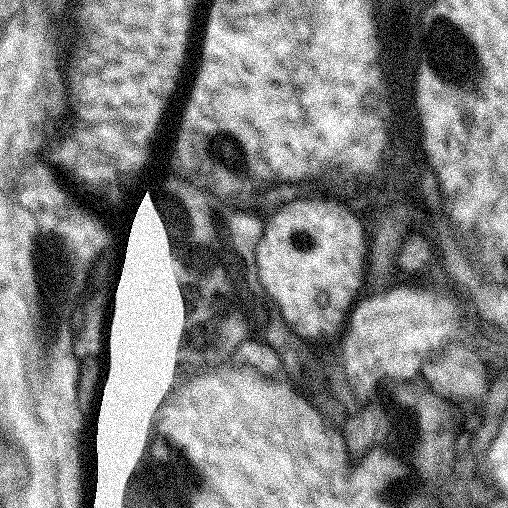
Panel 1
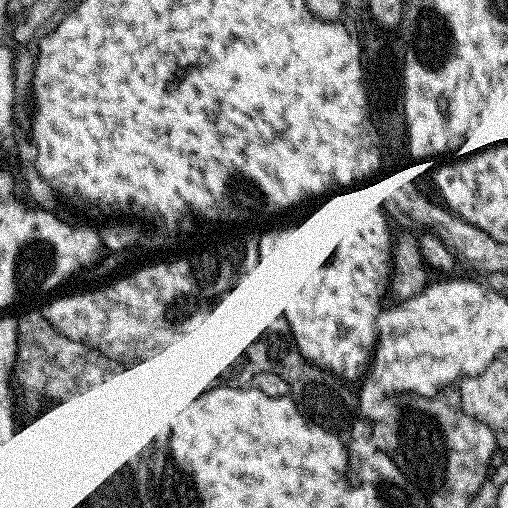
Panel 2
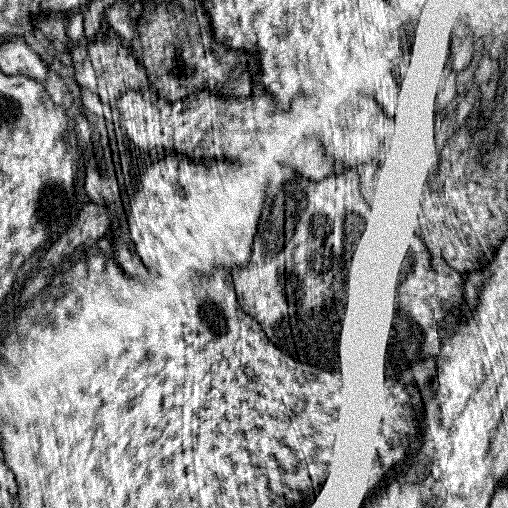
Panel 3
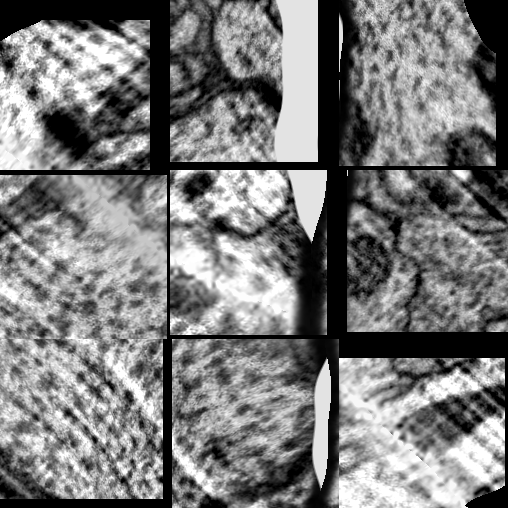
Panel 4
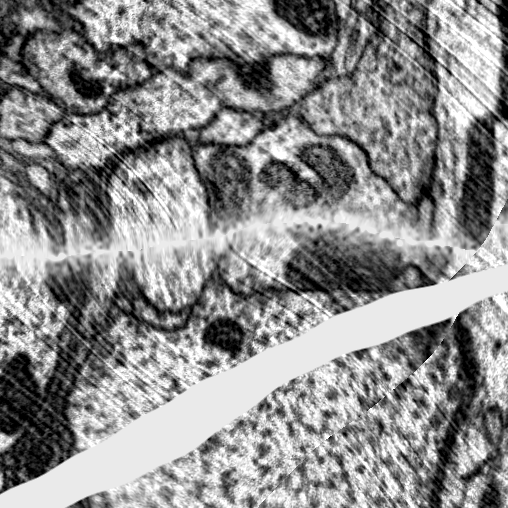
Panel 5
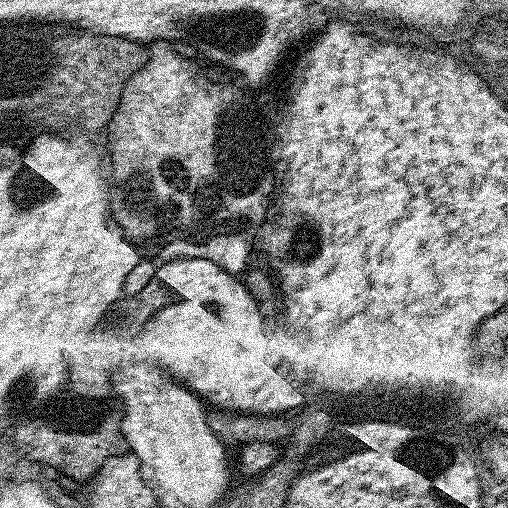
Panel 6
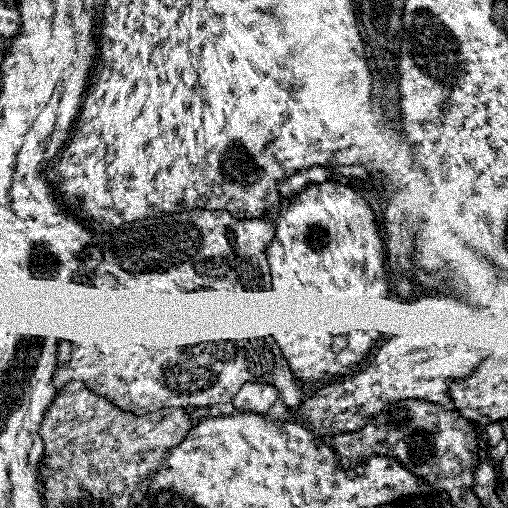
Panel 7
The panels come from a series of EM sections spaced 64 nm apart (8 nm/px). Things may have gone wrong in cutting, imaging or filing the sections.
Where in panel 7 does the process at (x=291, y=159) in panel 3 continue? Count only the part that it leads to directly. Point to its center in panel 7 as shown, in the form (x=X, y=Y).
(x=252, y=397)

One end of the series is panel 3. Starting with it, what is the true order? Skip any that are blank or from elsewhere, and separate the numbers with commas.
3, 5, 4, 7, 1, 6, 2

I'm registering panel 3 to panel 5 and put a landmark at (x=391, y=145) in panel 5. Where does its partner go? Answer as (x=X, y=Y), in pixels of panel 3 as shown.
(x=452, y=225)

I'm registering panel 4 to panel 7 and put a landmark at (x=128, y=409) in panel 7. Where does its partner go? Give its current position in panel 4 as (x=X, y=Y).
(x=418, y=281)

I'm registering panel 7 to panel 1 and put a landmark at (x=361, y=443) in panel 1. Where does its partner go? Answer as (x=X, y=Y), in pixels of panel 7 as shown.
(x=357, y=452)

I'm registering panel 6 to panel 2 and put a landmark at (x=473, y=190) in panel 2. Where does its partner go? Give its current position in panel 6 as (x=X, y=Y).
(x=320, y=503)

